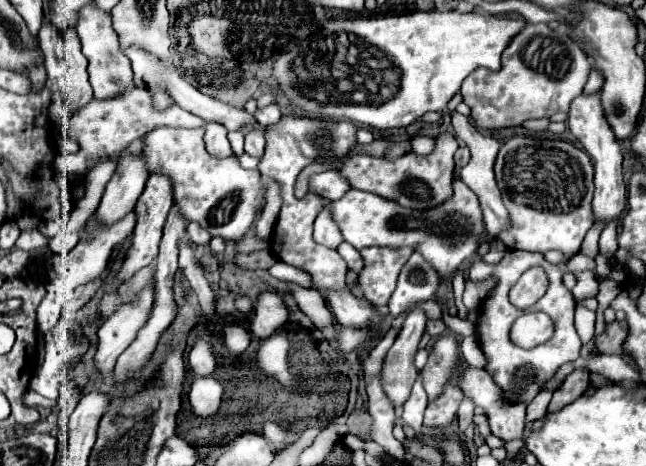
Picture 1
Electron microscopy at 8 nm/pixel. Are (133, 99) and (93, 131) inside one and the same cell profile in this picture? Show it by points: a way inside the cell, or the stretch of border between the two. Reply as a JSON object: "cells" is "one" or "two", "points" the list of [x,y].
{"cells":"one","points":[[103,125]]}

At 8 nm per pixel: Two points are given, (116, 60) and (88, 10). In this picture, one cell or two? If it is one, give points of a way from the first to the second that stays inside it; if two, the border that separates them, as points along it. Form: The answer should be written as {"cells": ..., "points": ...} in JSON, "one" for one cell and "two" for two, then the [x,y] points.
{"cells":"one","points":[[109,59]]}

